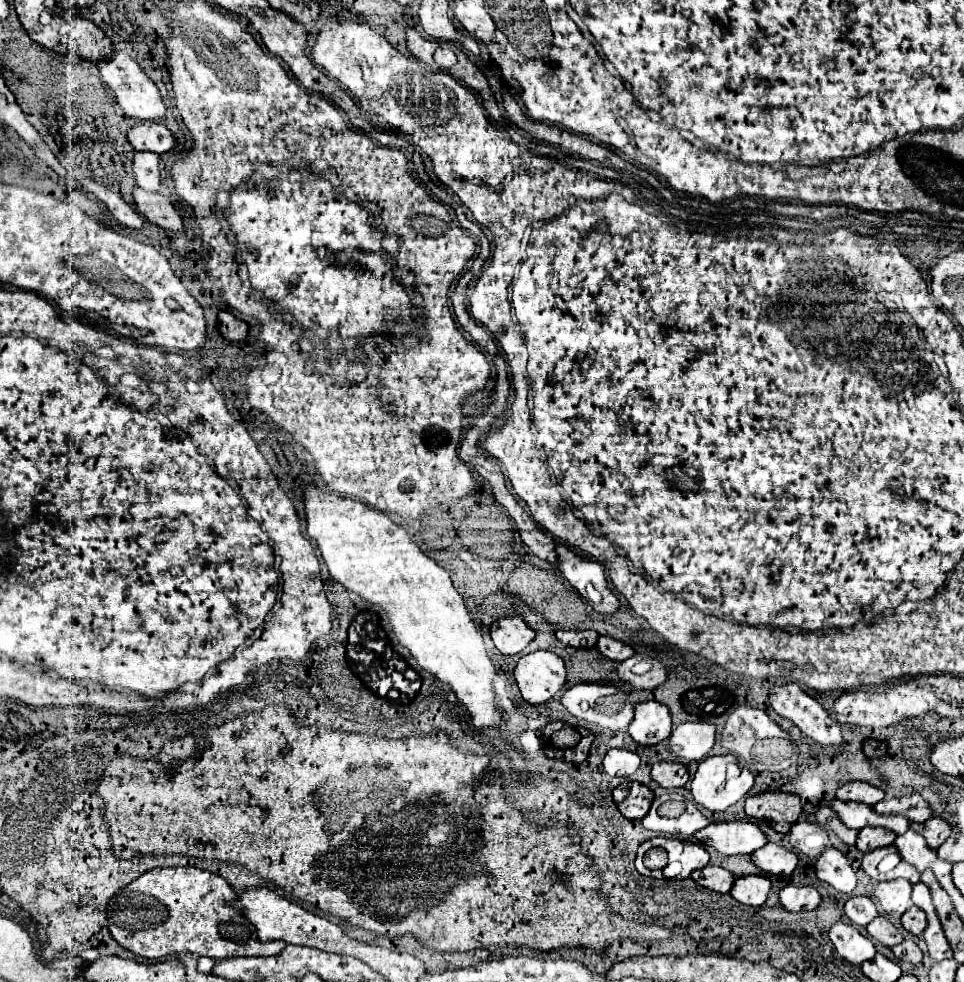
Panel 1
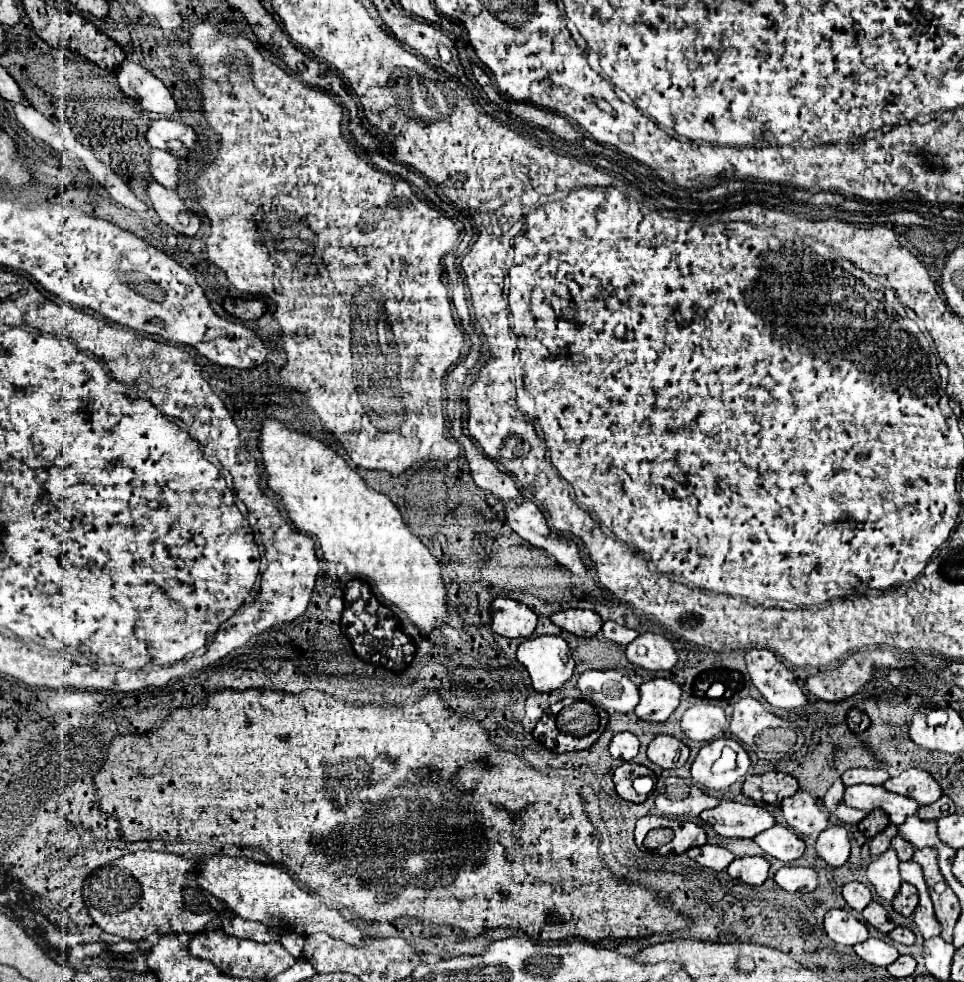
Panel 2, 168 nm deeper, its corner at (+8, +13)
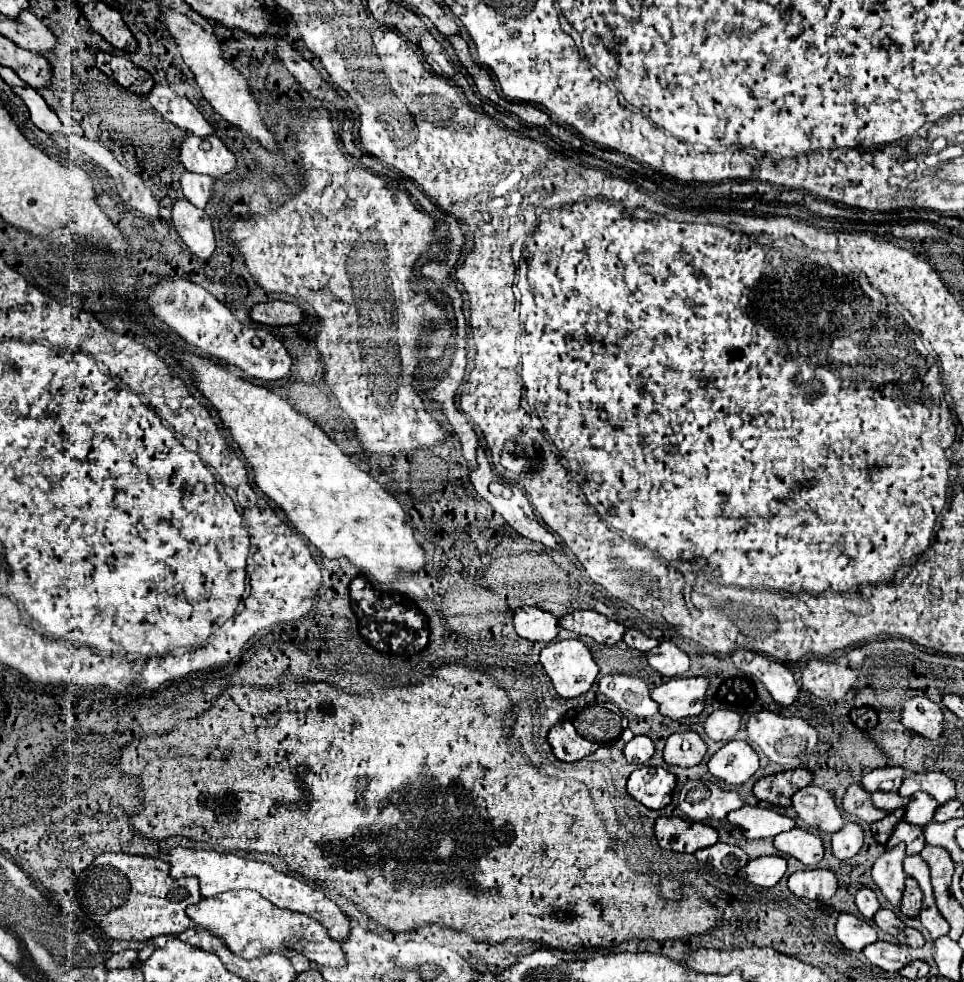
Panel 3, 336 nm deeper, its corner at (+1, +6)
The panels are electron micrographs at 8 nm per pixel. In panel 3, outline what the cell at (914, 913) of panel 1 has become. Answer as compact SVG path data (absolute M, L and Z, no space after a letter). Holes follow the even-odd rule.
M907 877L905 893L903 893L903 901L901 901L901 913L907 917L917 917L921 911L921 901L923 901L923 893L921 893L919 885L915 883L915 879Z

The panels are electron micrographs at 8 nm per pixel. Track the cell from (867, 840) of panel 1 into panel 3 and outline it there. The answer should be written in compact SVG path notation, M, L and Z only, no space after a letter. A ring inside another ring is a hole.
M895 809L895 811L887 813L881 821L875 821L875 823L871 825L871 831L873 831L875 841L881 843L881 845L885 845L887 839L891 837L895 825L897 825L901 819L903 819L903 809Z

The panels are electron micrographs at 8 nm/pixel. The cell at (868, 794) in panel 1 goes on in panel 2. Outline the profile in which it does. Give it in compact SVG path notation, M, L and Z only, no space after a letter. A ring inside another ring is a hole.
M852 768L846 770L842 774L842 782L846 786L854 786L854 784L884 784L890 778L888 772L884 770L868 770L868 768Z

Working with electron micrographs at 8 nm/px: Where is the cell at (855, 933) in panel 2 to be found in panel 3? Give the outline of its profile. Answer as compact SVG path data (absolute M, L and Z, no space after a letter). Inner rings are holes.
M839 915L837 939L849 951L863 951L867 945L877 941L877 931L865 919L855 915Z

